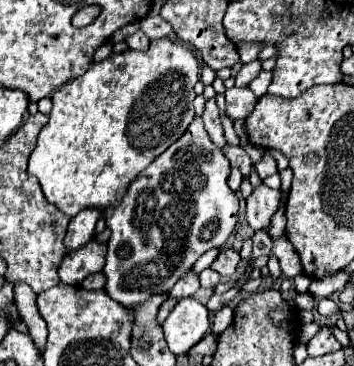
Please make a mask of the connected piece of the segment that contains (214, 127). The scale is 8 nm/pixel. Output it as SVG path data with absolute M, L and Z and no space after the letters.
M206 99L206 111L204 111L202 119L204 119L206 131L214 137L212 141L214 141L218 147L224 147L226 139L224 139L224 131L222 131L220 117L218 117L218 107L216 107L216 101L214 101L214 99Z

